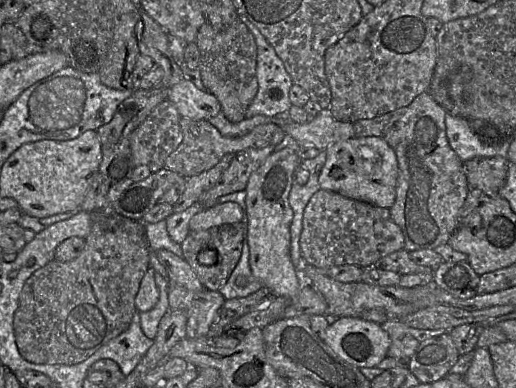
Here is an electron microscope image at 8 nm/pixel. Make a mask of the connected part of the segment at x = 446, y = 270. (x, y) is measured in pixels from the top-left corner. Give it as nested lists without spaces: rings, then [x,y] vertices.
[[[468,261],[442,262],[434,269],[436,284],[460,299],[468,299],[477,294],[479,278]]]

